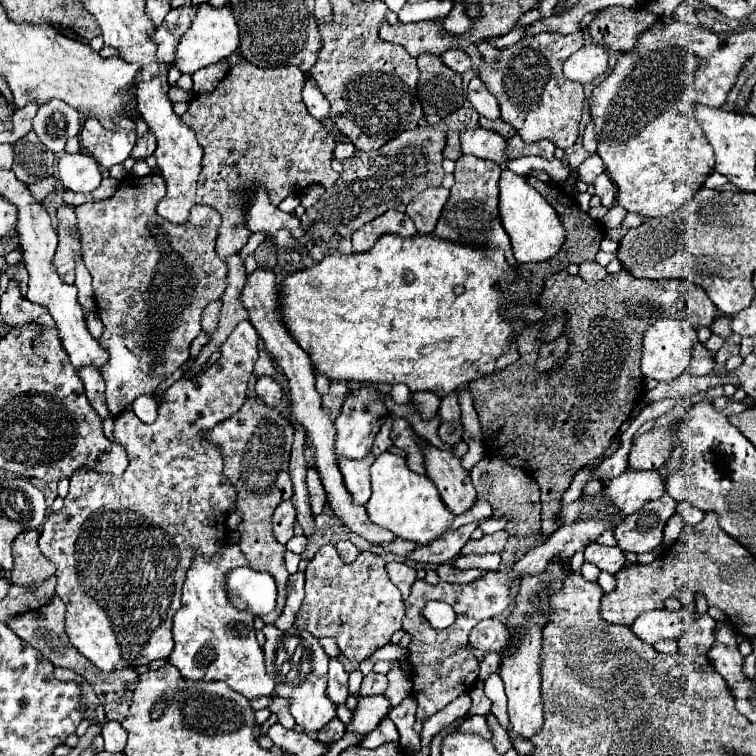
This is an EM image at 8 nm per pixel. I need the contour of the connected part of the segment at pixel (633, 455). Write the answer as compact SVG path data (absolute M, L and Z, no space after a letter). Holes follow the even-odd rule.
M678 424L654 428L632 440L628 464L632 470L658 470L666 464L674 450L674 432ZM664 456L664 458L662 458Z

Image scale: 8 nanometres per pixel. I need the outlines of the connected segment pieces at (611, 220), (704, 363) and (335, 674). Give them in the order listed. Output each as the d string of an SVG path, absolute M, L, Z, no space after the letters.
M614 206L614 208L610 208L608 214L602 218L602 224L604 224L608 230L610 230L610 228L618 228L626 214L628 214L628 212L626 212L622 206Z
M696 344L692 350L692 362L688 368L690 374L694 376L704 376L712 372L712 360L710 360L710 352L706 350L704 344Z
M332 658L330 660L330 670L328 670L328 688L326 688L330 700L336 706L346 704L348 698L348 674L344 670L344 666L340 664L340 660Z

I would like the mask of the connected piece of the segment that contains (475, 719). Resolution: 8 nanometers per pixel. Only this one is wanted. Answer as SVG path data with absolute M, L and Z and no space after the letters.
M472 716L470 718L470 730L482 730L484 738L492 738L492 732L490 732L484 716Z

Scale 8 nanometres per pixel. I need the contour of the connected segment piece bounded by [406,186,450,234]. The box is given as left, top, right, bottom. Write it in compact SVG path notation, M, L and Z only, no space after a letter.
M438 186L438 188L428 188L426 192L420 192L408 206L406 214L414 220L416 228L420 234L430 234L436 226L436 220L440 218L442 206L446 204L450 196L450 190Z

